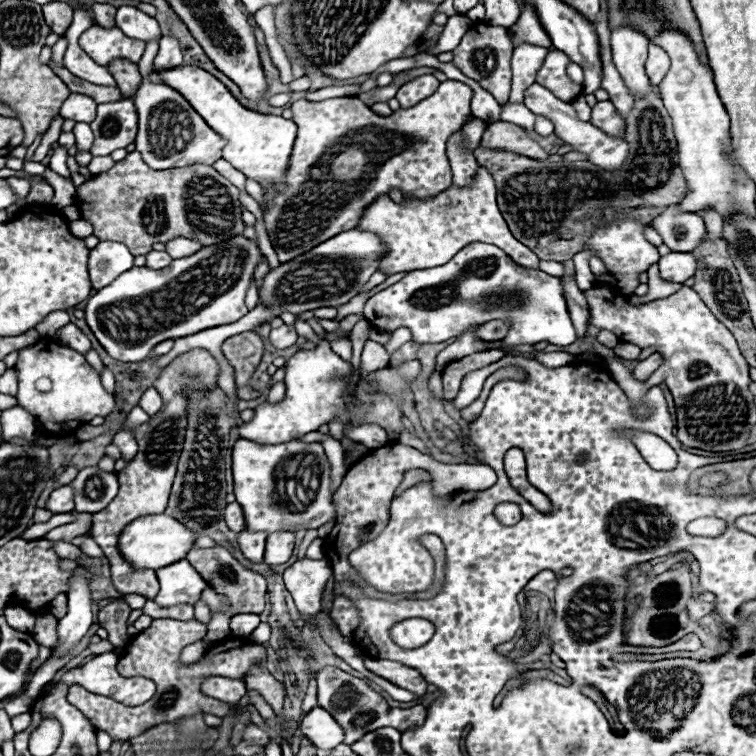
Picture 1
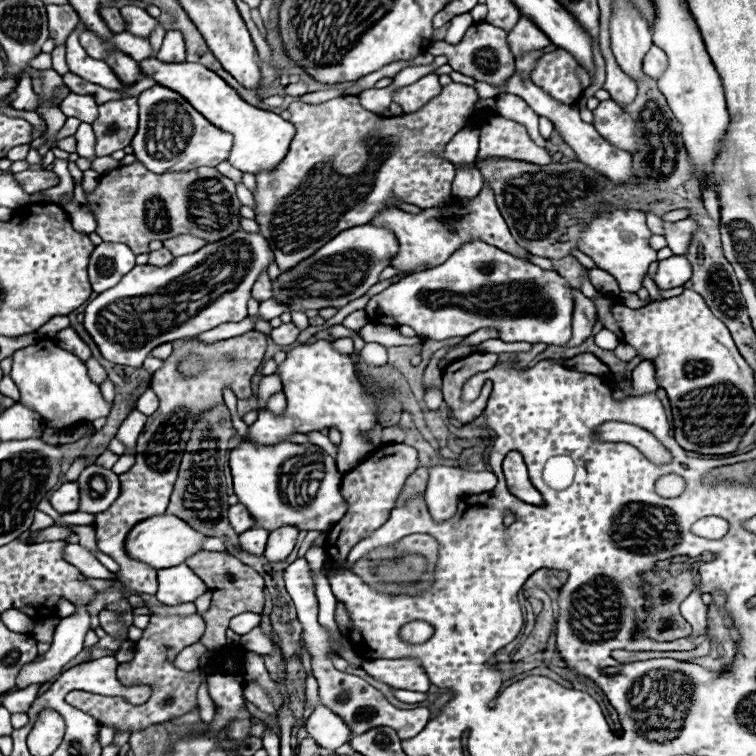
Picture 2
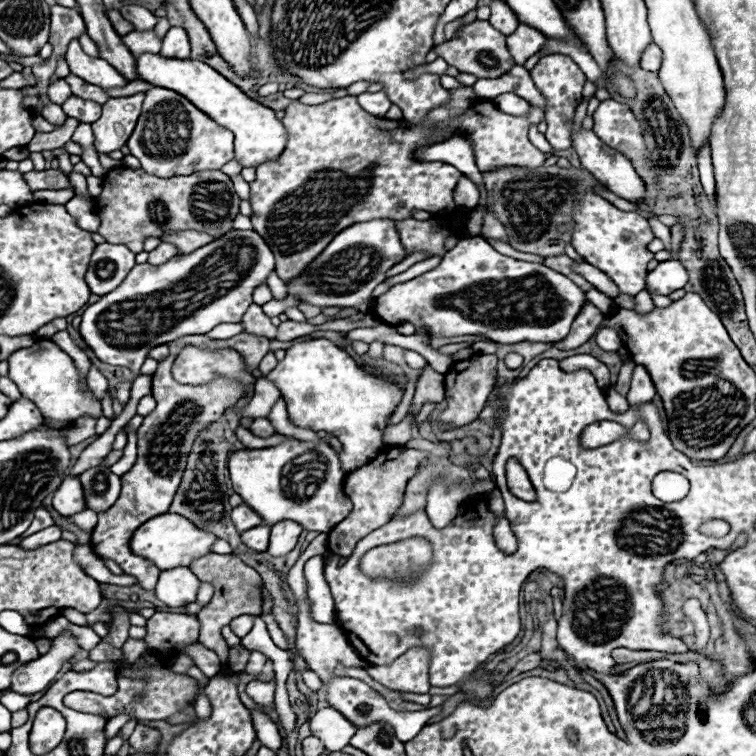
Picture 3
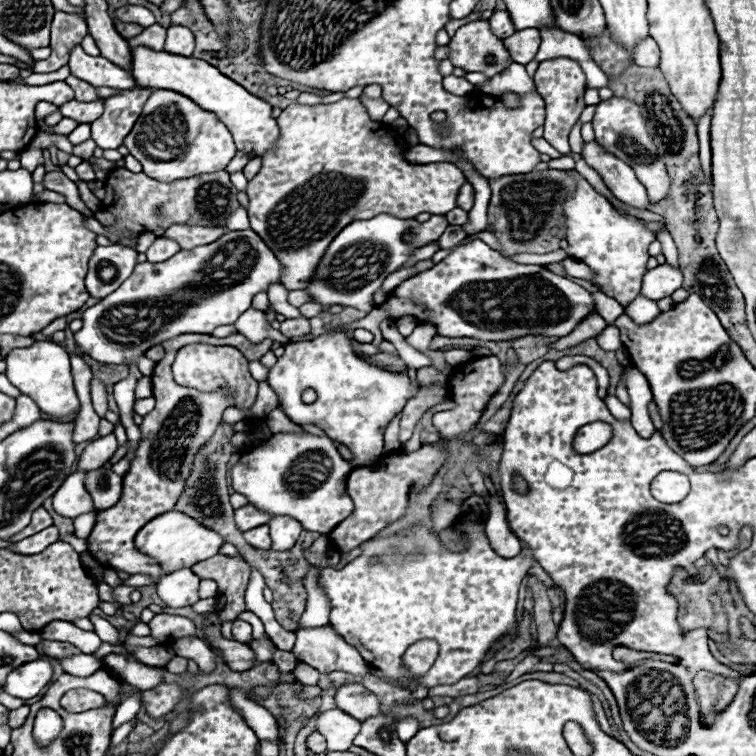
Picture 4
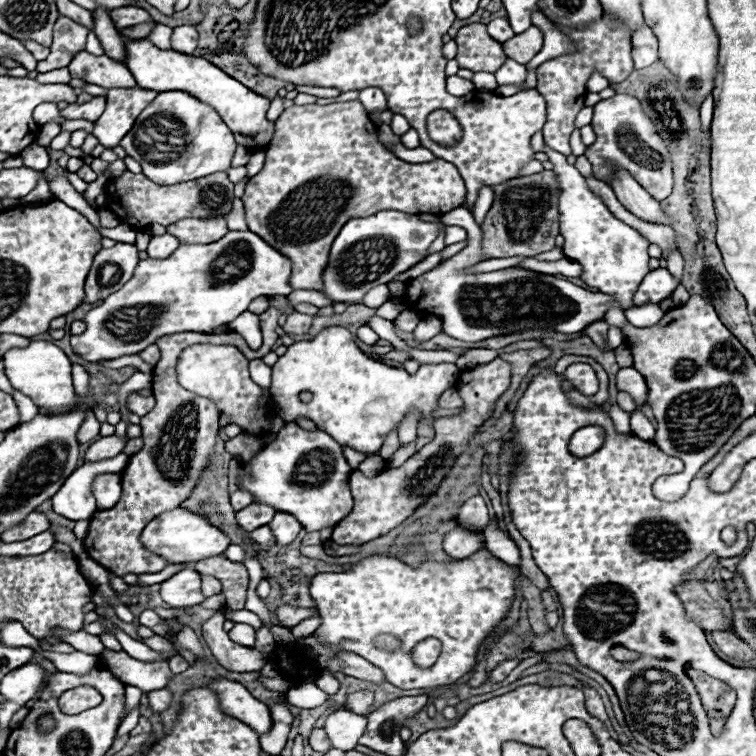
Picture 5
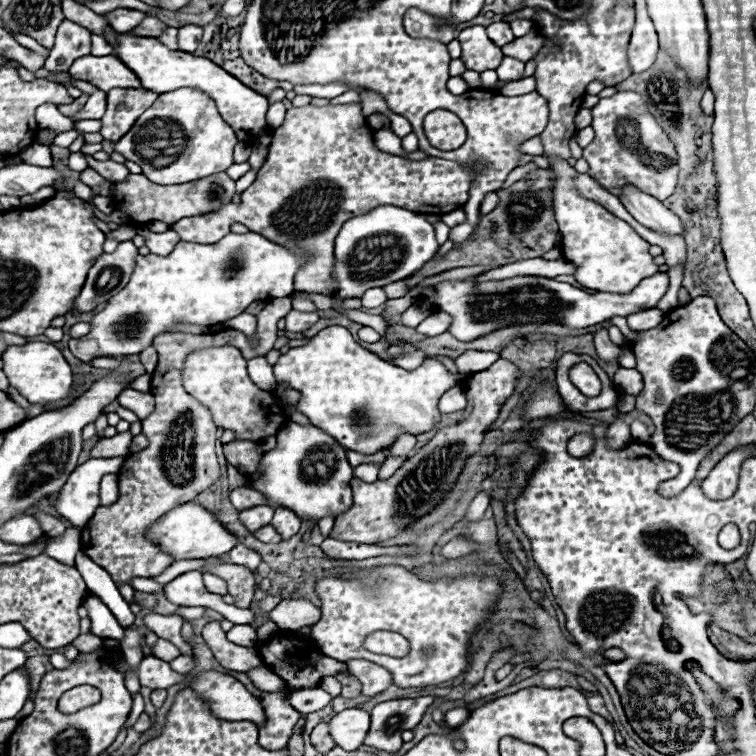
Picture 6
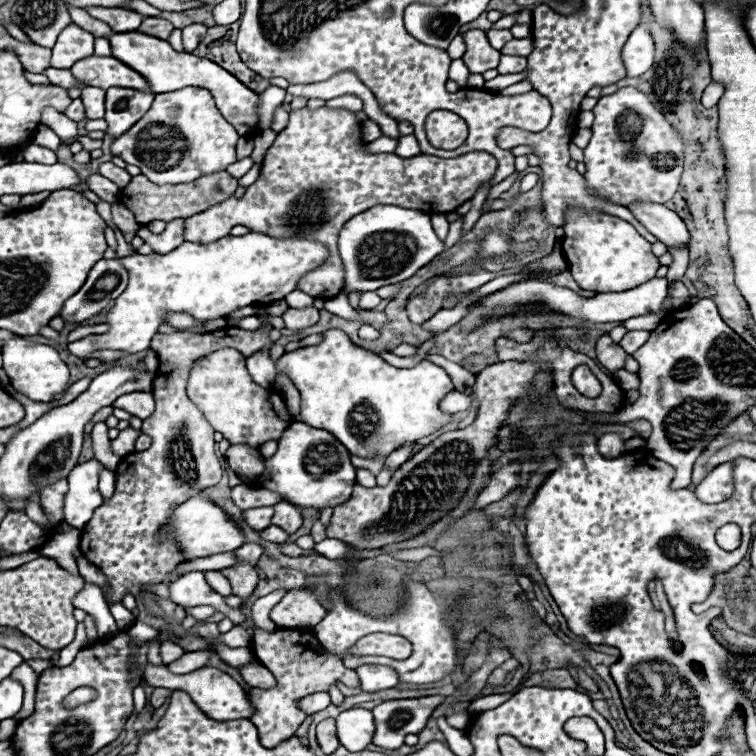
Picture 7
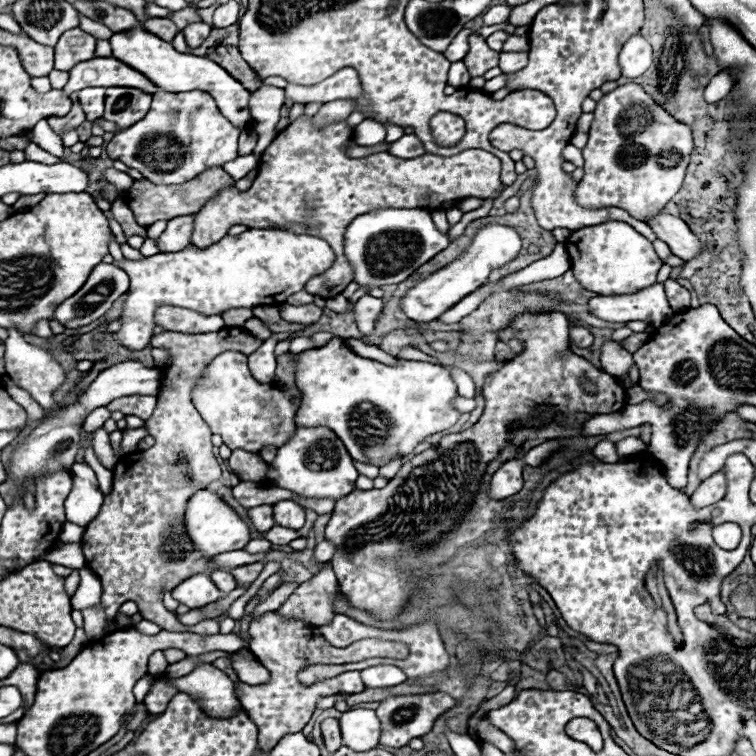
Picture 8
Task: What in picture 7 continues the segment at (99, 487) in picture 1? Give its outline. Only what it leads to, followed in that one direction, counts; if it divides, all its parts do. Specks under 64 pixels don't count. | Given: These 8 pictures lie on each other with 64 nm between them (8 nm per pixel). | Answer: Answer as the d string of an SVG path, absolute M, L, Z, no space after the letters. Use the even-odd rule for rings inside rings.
M102 470L100 472L100 492L104 500L110 500L116 490L116 474L112 470Z

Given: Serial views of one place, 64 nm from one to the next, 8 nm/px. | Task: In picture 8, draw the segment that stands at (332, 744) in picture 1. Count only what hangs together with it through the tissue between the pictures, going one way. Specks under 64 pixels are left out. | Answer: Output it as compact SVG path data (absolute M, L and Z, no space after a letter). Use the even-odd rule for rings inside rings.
M356 708L342 712L338 722L340 722L344 746L352 748L354 752L366 752L378 746L380 720L376 718L374 710Z

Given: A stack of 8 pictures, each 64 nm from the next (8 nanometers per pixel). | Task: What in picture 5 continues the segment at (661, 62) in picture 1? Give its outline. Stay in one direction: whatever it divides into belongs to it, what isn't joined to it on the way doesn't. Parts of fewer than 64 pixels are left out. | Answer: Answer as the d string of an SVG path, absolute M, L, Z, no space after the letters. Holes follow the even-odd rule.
M650 26L640 28L640 32L634 32L632 58L634 58L634 68L648 68L654 62L658 62L658 42Z

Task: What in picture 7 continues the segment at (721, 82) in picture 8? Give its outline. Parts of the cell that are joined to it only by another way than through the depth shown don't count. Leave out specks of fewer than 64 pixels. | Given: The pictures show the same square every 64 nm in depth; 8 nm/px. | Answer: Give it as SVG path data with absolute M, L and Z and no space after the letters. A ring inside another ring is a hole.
M712 82L712 84L704 90L702 106L706 106L706 108L716 106L716 104L718 104L718 100L720 100L720 96L722 96L722 92L724 92L724 86L720 86L720 84L714 84L714 82Z

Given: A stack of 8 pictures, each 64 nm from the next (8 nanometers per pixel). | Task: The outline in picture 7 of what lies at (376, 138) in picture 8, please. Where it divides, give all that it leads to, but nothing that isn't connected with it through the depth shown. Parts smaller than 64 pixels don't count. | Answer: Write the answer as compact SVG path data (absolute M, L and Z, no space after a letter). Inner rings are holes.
M364 120L364 122L362 122L362 128L364 128L364 140L366 140L366 142L374 142L378 136L382 136L378 124L372 122L372 120Z

